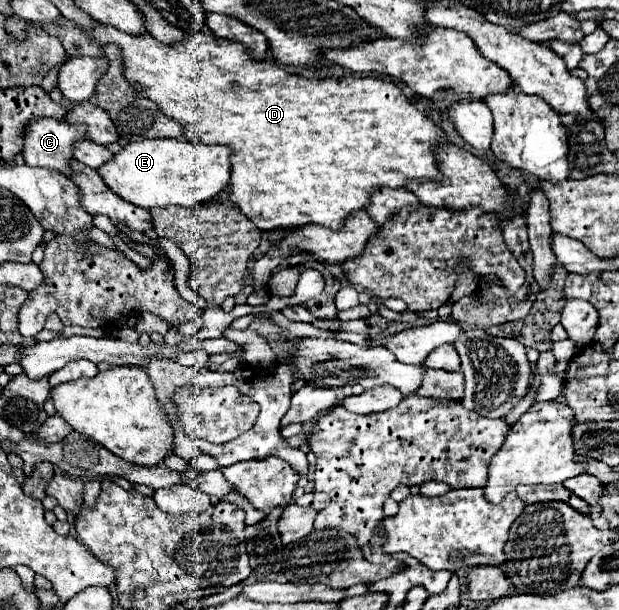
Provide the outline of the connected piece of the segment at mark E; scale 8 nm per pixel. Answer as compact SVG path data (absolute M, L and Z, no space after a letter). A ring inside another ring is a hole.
M143 140L123 146L109 162L97 172L109 190L123 200L151 210L157 206L195 206L209 202L215 194L227 188L229 180L229 156L227 146L203 146L187 140Z

